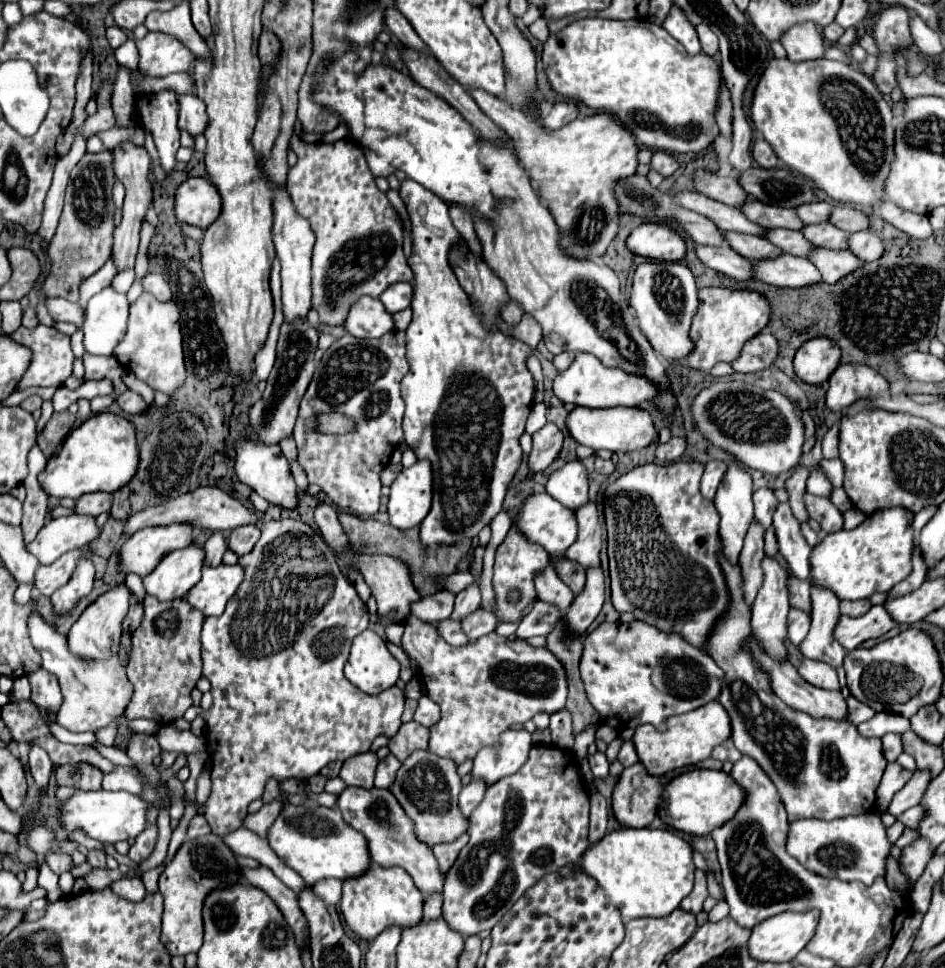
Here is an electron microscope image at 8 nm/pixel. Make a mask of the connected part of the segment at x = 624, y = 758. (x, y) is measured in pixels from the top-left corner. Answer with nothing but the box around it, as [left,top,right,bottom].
[618,741,638,767]

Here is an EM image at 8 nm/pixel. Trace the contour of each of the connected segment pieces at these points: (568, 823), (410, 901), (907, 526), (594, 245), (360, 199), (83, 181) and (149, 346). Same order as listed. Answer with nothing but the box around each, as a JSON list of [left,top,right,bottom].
[[442,745,590,937],[340,865,424,941],[810,507,912,601],[470,89,638,259],[286,137,412,325],[44,151,116,301],[114,293,186,395]]

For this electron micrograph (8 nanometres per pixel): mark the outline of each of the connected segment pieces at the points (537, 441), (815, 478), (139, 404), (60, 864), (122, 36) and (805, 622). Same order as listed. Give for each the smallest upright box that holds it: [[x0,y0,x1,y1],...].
[[528,423,564,473],[806,471,832,497],[116,391,146,415],[44,853,70,875],[106,25,128,49],[788,607,810,645]]

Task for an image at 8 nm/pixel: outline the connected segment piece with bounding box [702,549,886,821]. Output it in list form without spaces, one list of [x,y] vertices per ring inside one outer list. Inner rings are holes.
[[[722,549],[718,551],[718,563],[724,571],[730,603],[712,627],[702,649],[718,663],[718,667],[724,669],[718,701],[730,713],[734,745],[742,755],[754,757],[754,761],[762,765],[762,771],[770,777],[782,797],[788,821],[804,817],[830,821],[876,811],[876,787],[886,767],[882,741],[876,737],[862,737],[848,721],[814,719],[788,707],[776,697],[770,687],[768,673],[746,651],[746,643],[752,633],[752,607],[744,601],[740,563],[730,563]]]

